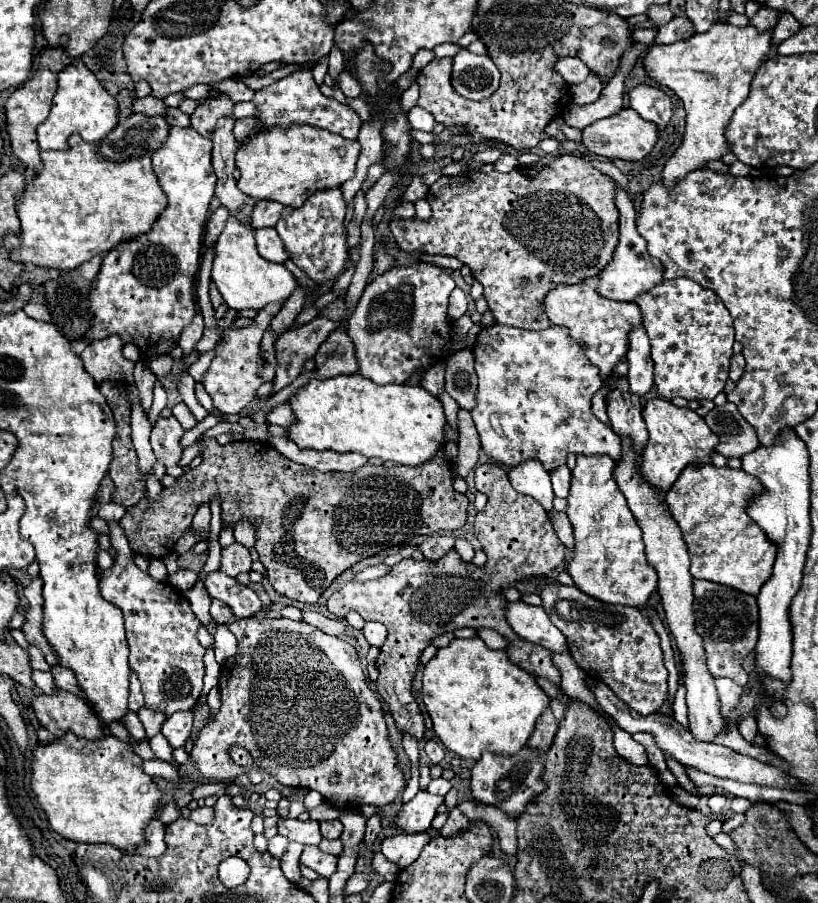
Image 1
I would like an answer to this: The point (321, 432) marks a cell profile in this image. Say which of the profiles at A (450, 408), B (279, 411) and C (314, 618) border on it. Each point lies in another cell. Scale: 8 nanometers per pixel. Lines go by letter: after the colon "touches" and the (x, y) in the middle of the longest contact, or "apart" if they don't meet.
A: touches (443, 409)
B: touches (293, 413)
C: apart

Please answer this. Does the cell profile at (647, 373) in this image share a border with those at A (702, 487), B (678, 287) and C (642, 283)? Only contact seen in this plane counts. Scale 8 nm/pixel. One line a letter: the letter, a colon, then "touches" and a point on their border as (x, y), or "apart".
A: apart
B: touches (650, 354)
C: apart

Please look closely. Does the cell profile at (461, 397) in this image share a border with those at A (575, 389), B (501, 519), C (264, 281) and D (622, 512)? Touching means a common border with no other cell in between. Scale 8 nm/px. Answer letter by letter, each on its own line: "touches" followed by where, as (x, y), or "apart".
A: touches (476, 377)
B: apart
C: apart
D: apart

